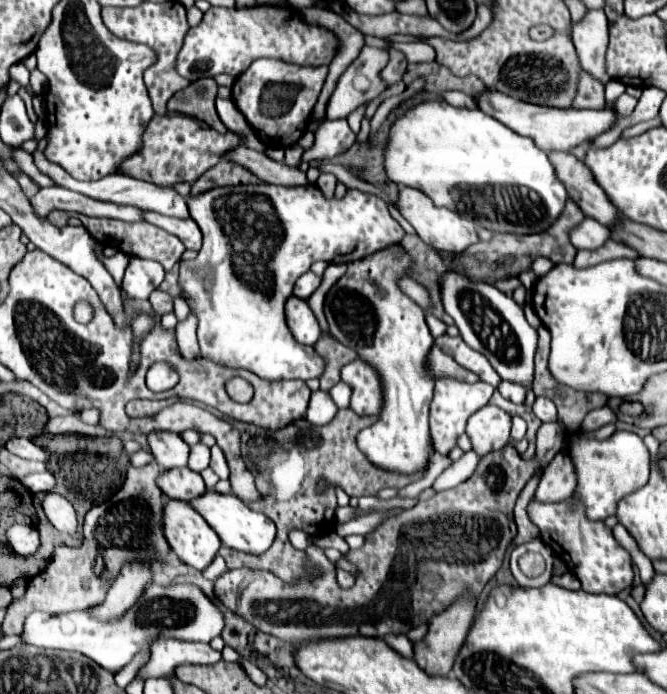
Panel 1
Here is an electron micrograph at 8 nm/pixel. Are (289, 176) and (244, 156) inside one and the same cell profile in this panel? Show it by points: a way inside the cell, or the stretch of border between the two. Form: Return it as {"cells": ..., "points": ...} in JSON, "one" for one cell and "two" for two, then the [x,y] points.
{"cells":"one","points":[[266,164]]}

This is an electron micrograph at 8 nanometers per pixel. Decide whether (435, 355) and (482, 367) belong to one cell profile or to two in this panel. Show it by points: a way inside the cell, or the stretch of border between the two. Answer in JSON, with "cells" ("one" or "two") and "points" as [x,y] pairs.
{"cells":"two","points":[[435,345],[442,352],[452,356],[460,366],[475,372],[480,377],[480,381]]}

